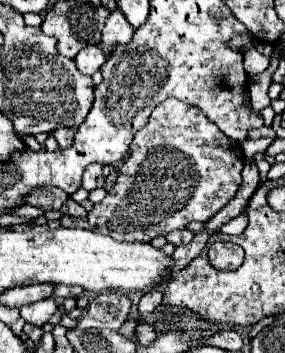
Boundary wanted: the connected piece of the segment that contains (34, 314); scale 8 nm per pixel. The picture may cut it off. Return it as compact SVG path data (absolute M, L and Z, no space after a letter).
M39 300L35 304L25 304L23 308L19 308L19 314L25 322L41 326L41 324L49 322L49 318L53 316L55 310L57 310L55 300Z

